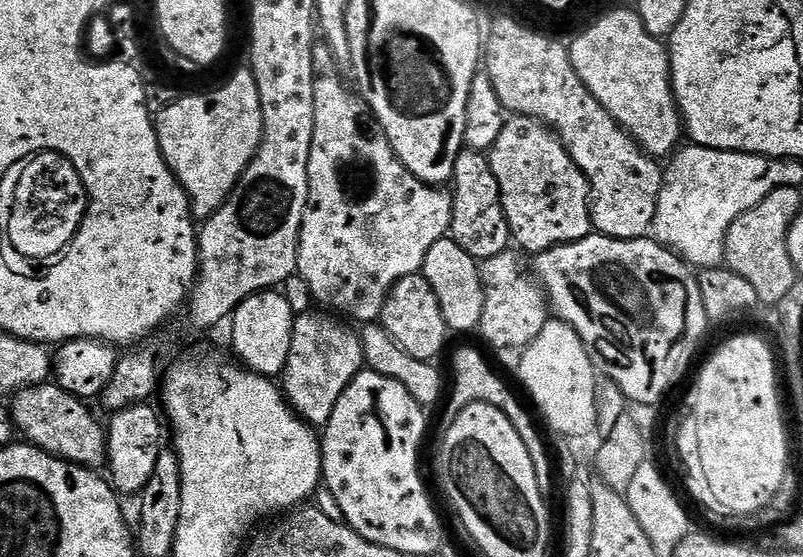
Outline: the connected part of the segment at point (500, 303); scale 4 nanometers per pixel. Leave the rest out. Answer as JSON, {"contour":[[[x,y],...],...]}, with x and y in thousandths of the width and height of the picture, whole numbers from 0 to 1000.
{"contour":[[[634,445],[597,472],[601,510],[601,560],[597,601],[620,628],[650,628],[675,596],[685,571],[685,548],[676,515],[661,496],[648,490],[649,454]]]}

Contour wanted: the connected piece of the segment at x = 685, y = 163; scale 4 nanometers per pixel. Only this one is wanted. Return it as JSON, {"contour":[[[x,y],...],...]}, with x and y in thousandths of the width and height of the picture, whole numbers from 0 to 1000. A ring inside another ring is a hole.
{"contour":[[[857,255],[837,275],[831,294],[824,309],[817,382],[812,393],[811,415],[814,418],[816,429],[821,431],[828,445],[837,447],[853,474],[863,483],[898,479],[903,472],[904,420],[909,413],[909,406],[914,406],[914,391],[919,391],[924,384],[929,384],[929,377],[944,370],[944,363],[949,363],[949,355],[954,355],[954,348],[959,341],[956,321],[961,316],[963,289],[954,280],[889,269],[873,259]]]}

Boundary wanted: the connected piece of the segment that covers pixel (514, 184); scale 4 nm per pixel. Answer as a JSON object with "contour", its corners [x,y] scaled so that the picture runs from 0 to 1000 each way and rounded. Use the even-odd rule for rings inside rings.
{"contour":[[[634,206],[625,226],[625,241],[620,241],[620,255],[615,255],[606,284],[615,305],[615,320],[620,320],[620,341],[638,415],[638,429],[644,440],[649,438],[646,443],[654,454],[658,451],[663,452],[661,456],[671,456],[694,445],[696,438],[720,434],[738,422],[737,361],[732,321],[727,318],[696,244],[681,223],[661,215],[658,208]]]}

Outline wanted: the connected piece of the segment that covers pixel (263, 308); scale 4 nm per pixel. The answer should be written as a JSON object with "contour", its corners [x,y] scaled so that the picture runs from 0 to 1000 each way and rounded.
{"contour":[[[352,522],[319,524],[305,535],[286,569],[289,625],[294,630],[293,645],[324,675],[347,677],[361,643],[369,569]]]}

